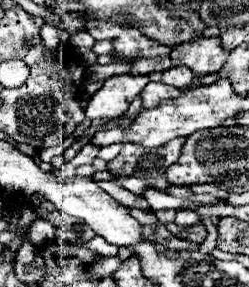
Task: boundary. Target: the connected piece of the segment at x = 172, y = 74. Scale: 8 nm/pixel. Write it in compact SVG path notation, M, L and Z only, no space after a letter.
M175 66L175 68L163 70L163 72L151 74L151 80L185 90L185 88L189 88L193 84L193 72L189 68L185 68L185 66Z

